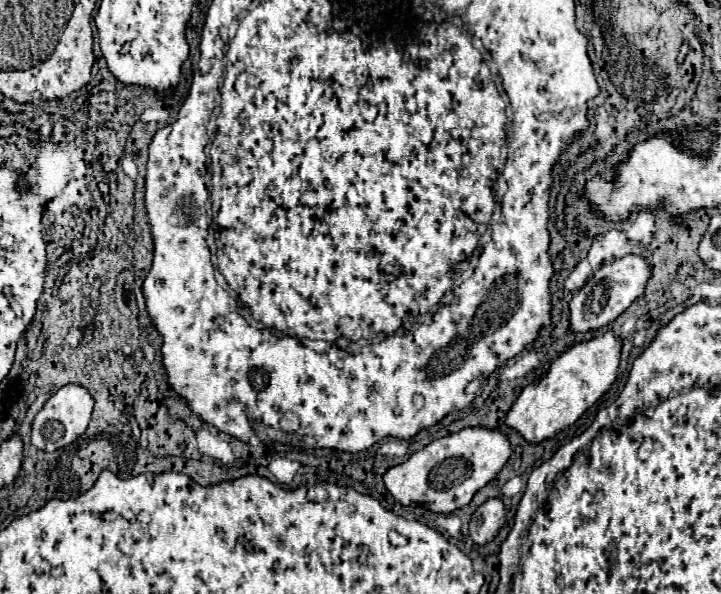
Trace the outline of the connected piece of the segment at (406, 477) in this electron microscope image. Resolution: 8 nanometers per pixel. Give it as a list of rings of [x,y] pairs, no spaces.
[[[462,428],[460,432],[432,440],[428,446],[414,452],[406,462],[388,468],[382,480],[386,490],[402,506],[434,504],[426,508],[438,514],[448,514],[464,508],[480,488],[494,480],[510,454],[510,442],[502,432],[488,428]]]

